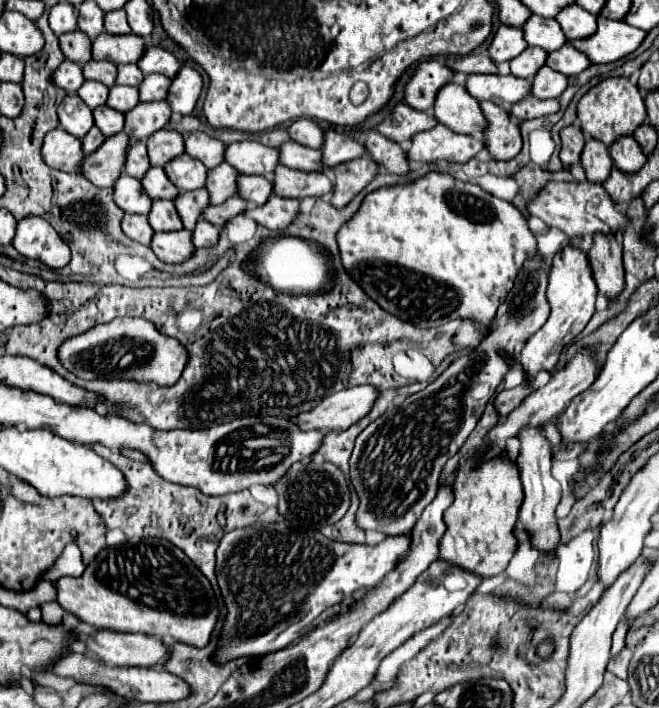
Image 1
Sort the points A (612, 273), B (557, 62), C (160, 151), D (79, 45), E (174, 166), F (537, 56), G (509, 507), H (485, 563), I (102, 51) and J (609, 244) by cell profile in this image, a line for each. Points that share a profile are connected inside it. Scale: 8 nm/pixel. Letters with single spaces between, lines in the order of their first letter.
A J
B
C
D
E
F
G H
I

